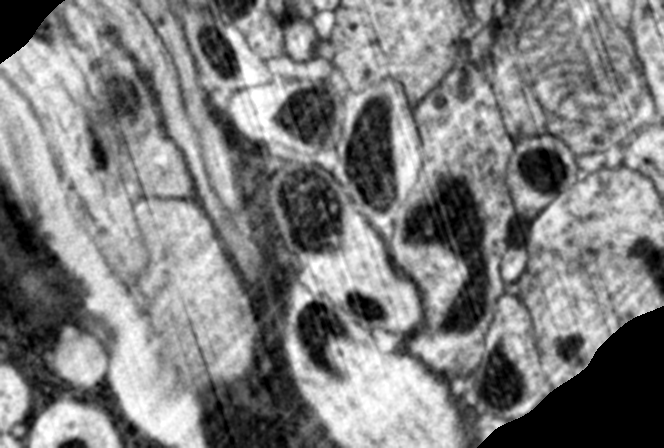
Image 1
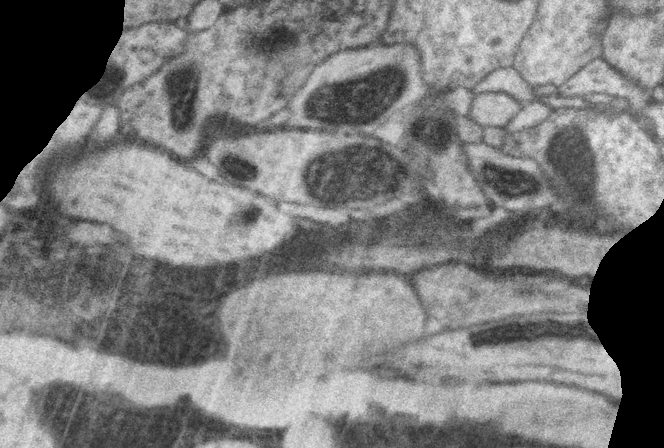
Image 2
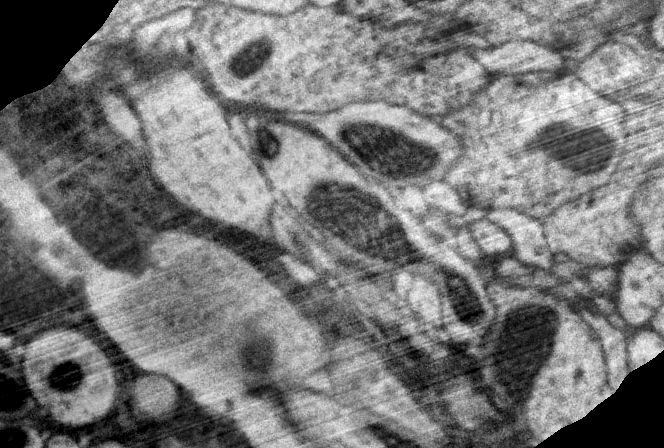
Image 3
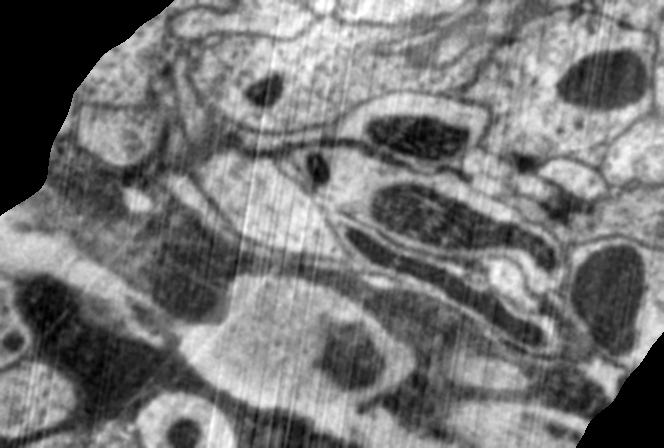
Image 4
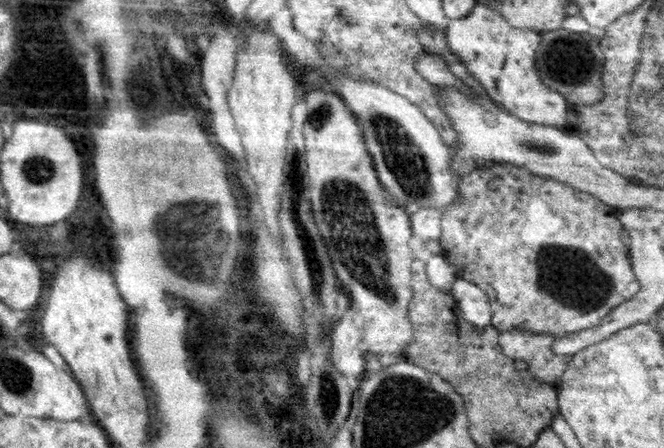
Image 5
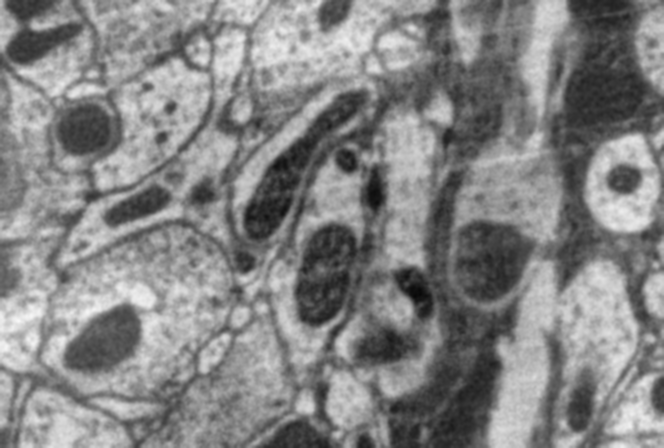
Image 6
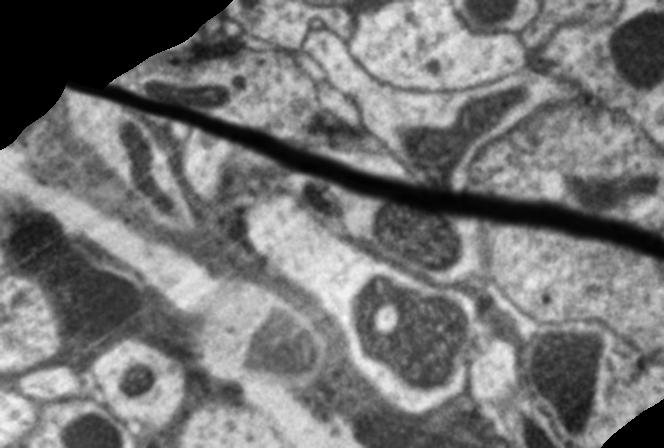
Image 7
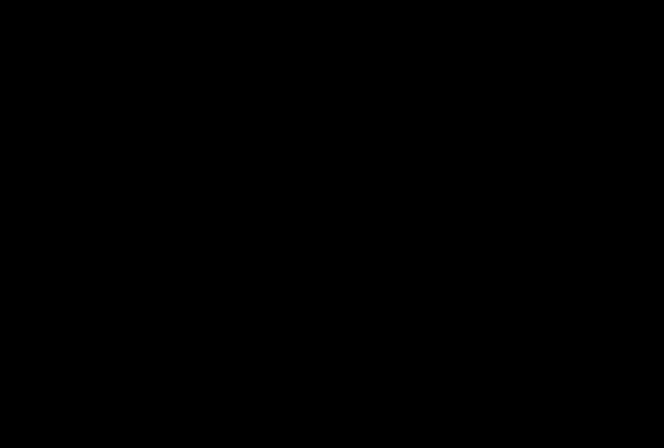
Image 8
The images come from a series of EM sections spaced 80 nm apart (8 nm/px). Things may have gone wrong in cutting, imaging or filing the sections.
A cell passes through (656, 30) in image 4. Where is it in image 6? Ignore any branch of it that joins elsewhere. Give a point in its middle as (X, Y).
(16, 281)

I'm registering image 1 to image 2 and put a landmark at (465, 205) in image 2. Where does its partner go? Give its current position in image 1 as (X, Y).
(228, 113)

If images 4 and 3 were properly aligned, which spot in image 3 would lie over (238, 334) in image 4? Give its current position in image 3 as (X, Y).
(151, 289)

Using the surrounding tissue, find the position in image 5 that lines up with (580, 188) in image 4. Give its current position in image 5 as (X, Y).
(471, 327)

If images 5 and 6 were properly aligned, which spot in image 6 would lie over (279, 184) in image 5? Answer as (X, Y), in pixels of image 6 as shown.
(393, 219)

